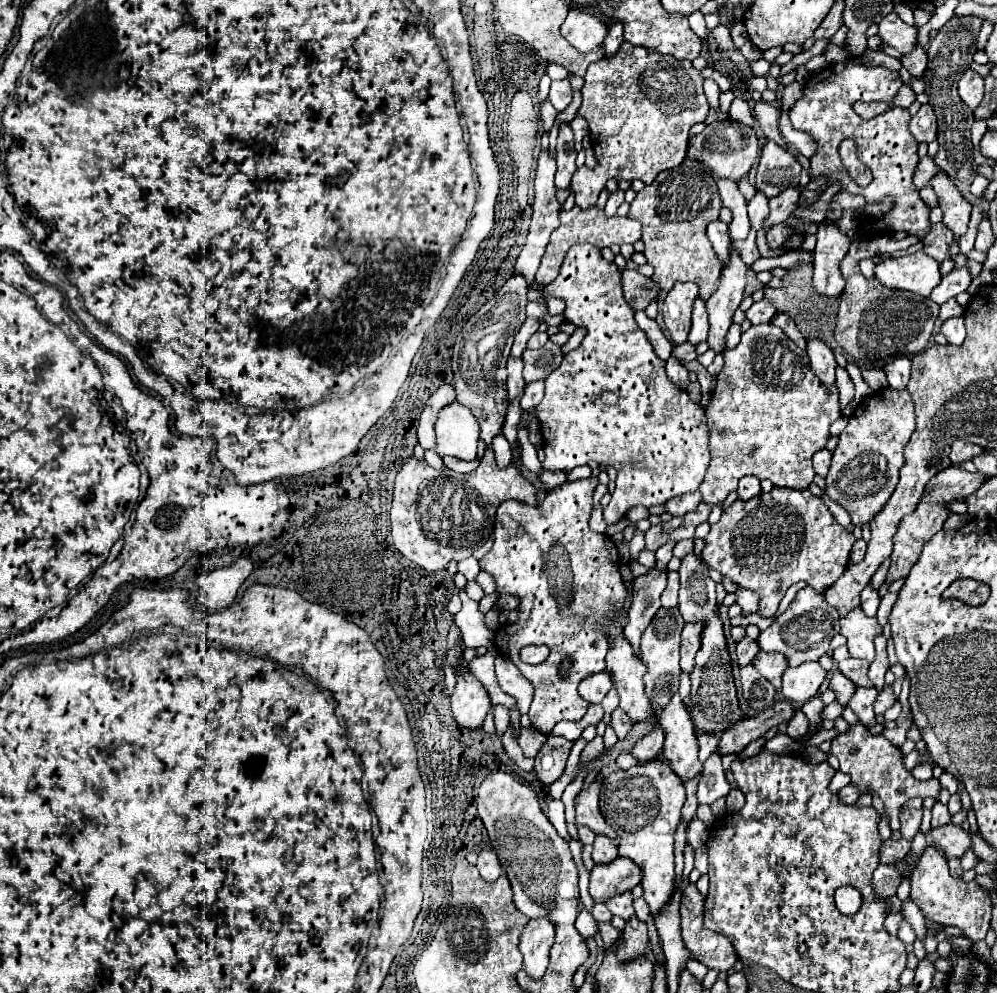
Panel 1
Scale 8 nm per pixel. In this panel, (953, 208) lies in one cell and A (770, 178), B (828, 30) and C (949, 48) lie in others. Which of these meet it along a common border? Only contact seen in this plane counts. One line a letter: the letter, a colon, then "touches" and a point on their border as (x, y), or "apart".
A: apart
B: apart
C: touches (951, 179)

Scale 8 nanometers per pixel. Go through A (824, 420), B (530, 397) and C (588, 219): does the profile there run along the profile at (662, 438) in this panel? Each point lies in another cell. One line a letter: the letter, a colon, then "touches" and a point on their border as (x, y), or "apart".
A: touches (708, 447)
B: touches (543, 396)
C: touches (564, 258)

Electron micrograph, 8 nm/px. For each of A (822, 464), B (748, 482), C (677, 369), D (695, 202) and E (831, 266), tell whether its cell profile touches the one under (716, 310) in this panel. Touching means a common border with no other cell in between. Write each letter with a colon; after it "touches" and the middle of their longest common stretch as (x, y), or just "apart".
A: apart
B: apart
C: apart
D: touches (718, 283)
E: apart

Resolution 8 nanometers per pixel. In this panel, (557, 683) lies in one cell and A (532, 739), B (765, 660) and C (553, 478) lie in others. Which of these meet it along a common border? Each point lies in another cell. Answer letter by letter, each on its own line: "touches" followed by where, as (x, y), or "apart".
A: touches (539, 731)
B: apart
C: touches (558, 486)

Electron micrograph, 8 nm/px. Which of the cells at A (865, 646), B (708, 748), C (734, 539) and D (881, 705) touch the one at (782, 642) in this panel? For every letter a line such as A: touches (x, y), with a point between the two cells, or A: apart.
A: touches (839, 624)
B: apart
C: touches (814, 589)
D: apart

